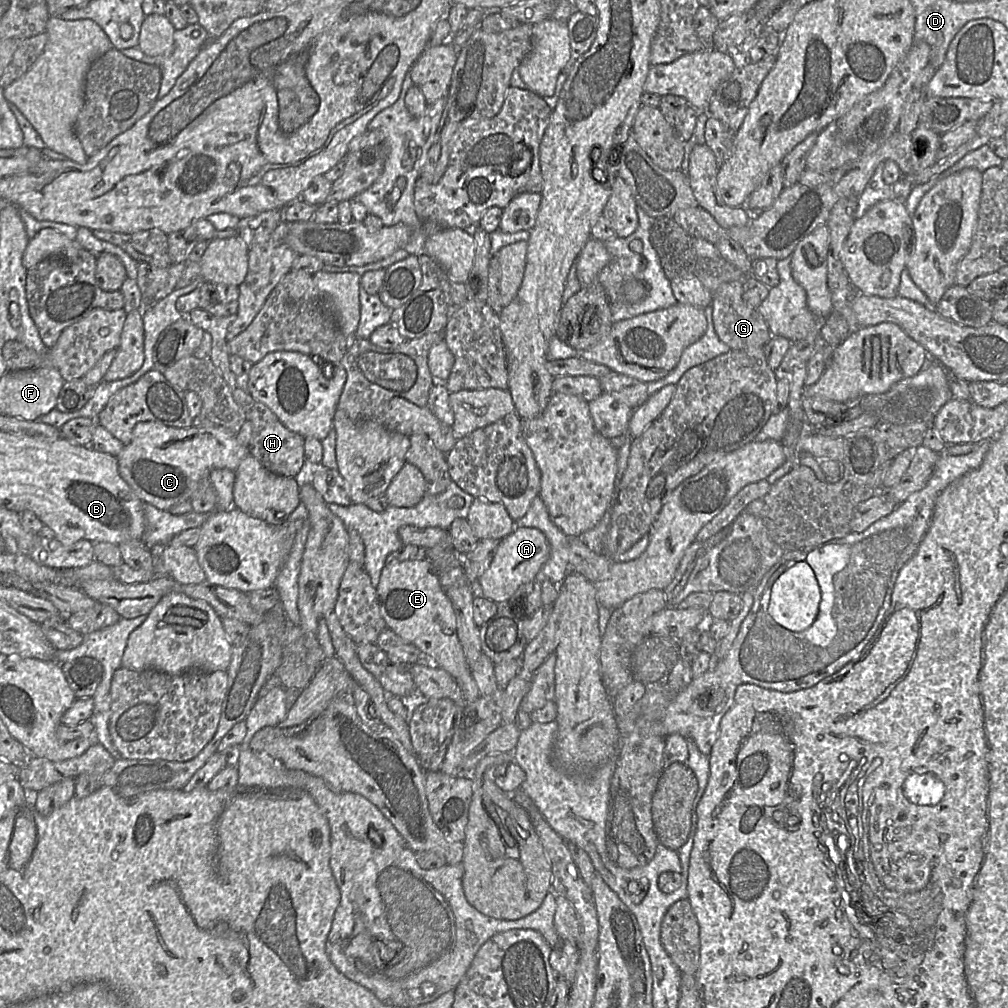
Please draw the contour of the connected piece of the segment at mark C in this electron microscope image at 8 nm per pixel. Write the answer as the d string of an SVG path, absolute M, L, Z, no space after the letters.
M146 421L135 426L131 442L117 458L121 477L142 502L170 511L174 505L191 500L206 475L222 468L236 472L248 454L248 447L241 445L235 434L224 427L175 428Z

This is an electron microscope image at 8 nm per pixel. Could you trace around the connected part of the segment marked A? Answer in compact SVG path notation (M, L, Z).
M516 527L500 541L490 566L481 576L480 594L497 604L508 600L518 588L536 577L549 555L550 544L542 531Z

